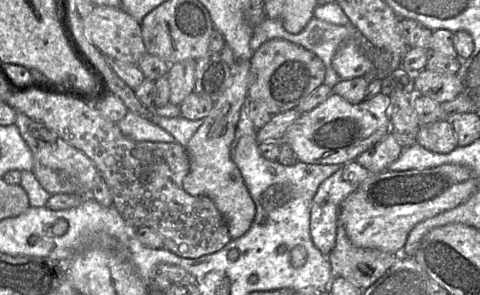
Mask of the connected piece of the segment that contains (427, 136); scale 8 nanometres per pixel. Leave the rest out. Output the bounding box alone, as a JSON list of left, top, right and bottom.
[417,120,457,154]

